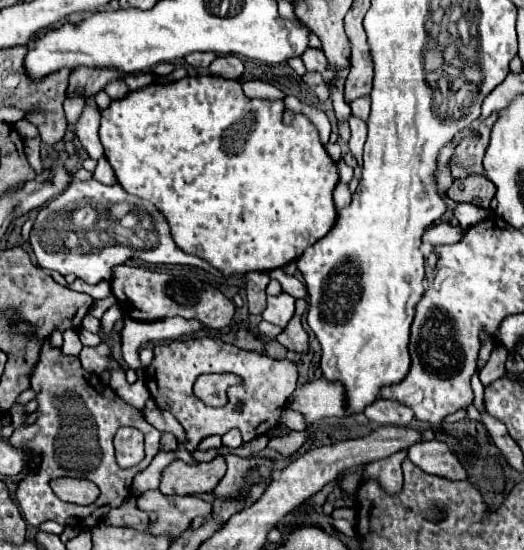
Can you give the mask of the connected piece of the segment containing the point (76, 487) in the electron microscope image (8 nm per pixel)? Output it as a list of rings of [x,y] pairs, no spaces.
[[[58,477],[50,483],[54,493],[62,501],[78,503],[78,505],[90,505],[98,499],[98,487],[88,479],[72,479],[72,477]]]

